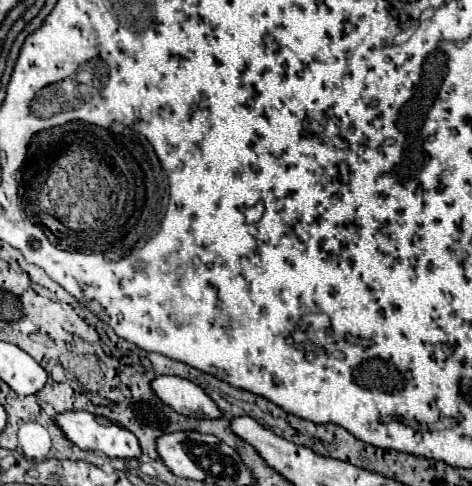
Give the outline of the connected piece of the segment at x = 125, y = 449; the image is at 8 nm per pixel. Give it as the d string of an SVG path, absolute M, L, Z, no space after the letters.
M64 412L56 416L68 440L88 452L102 452L108 458L140 458L138 438L102 416L90 412Z

